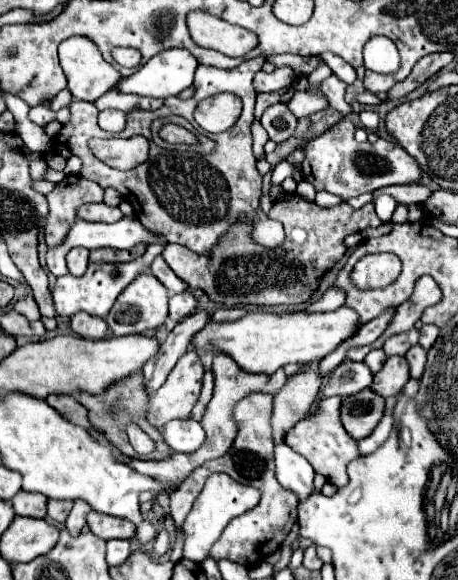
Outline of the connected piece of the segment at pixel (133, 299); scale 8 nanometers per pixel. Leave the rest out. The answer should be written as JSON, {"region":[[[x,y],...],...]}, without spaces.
{"region":[[[143,273],[119,295],[113,309],[107,315],[107,325],[115,335],[155,331],[167,319],[167,303],[169,303],[169,291],[165,289],[165,285],[159,283],[151,273]]]}

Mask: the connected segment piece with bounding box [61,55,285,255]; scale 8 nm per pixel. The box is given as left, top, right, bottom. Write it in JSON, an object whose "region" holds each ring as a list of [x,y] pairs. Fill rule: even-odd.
{"region":[[[259,55],[255,59],[243,61],[239,67],[233,67],[233,69],[199,65],[197,73],[195,73],[195,83],[193,83],[195,95],[191,99],[179,101],[179,97],[169,97],[169,99],[165,99],[163,107],[157,111],[135,109],[135,111],[127,113],[127,125],[118,134],[123,138],[131,137],[131,135],[143,135],[149,141],[153,141],[151,139],[151,123],[155,119],[161,119],[167,115],[181,115],[200,134],[217,143],[215,151],[209,155],[199,155],[193,151],[167,151],[167,149],[161,149],[155,143],[151,143],[149,159],[145,163],[137,165],[137,169],[131,169],[131,171],[113,169],[107,163],[103,163],[101,159],[97,159],[93,155],[93,151],[89,149],[89,139],[101,137],[101,134],[108,134],[97,123],[99,109],[87,101],[73,101],[69,105],[71,121],[61,129],[61,137],[65,135],[65,143],[71,149],[71,153],[79,155],[83,161],[79,175],[85,179],[91,179],[91,181],[95,179],[95,183],[99,183],[103,189],[107,189],[107,187],[117,189],[123,195],[123,199],[127,199],[133,205],[135,217],[147,229],[161,233],[167,237],[169,243],[185,245],[187,249],[191,249],[199,255],[211,253],[215,249],[215,245],[219,245],[221,237],[239,221],[251,223],[251,239],[255,243],[263,245],[269,251],[281,247],[285,241],[285,231],[279,221],[269,219],[261,209],[261,203],[259,203],[261,201],[261,175],[257,171],[257,159],[253,157],[253,151],[251,151],[253,105],[255,105],[255,97],[257,97],[251,81],[253,81],[253,75],[261,69],[261,65],[265,61],[267,61],[267,57]],[[223,91],[241,97],[243,113],[231,129],[219,134],[207,133],[195,123],[193,111],[199,105],[199,101],[203,101],[209,95],[223,93]]]}

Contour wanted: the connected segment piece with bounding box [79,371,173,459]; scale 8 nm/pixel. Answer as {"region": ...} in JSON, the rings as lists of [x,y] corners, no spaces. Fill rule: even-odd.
{"region":[[[137,371],[137,373],[133,373],[131,377],[127,377],[127,379],[119,381],[119,383],[115,383],[115,385],[111,385],[103,395],[89,395],[89,393],[81,393],[81,395],[79,395],[79,403],[83,403],[83,405],[89,409],[89,421],[93,423],[93,427],[95,427],[97,431],[101,431],[101,433],[109,439],[109,443],[111,443],[113,447],[117,447],[123,455],[127,455],[127,457],[139,457],[139,459],[167,459],[173,451],[171,451],[169,445],[163,441],[161,433],[159,433],[153,425],[149,425],[147,419],[145,419],[147,399],[149,399],[149,395],[147,395],[147,391],[145,391],[145,387],[143,387],[141,371]],[[129,423],[137,423],[137,425],[155,441],[155,451],[153,451],[153,453],[149,453],[149,455],[137,455],[137,453],[135,453],[135,449],[131,447],[131,443],[129,443],[129,439],[127,439],[127,433],[125,433],[125,427],[127,427]]]}

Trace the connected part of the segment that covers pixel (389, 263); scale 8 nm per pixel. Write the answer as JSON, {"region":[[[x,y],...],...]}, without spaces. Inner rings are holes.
{"region":[[[393,253],[365,255],[355,263],[355,269],[351,271],[351,283],[361,291],[385,288],[399,276],[401,268],[400,259]]]}

